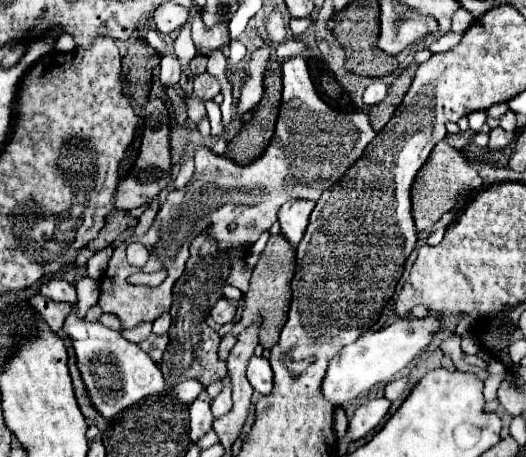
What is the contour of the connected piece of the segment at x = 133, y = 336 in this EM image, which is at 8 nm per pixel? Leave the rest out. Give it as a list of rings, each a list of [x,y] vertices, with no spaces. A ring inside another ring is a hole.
[[[146,322],[146,324],[140,324],[140,326],[134,328],[134,330],[124,330],[122,334],[124,334],[130,342],[140,344],[140,342],[144,342],[144,340],[150,336],[150,330],[152,330],[152,324]]]

